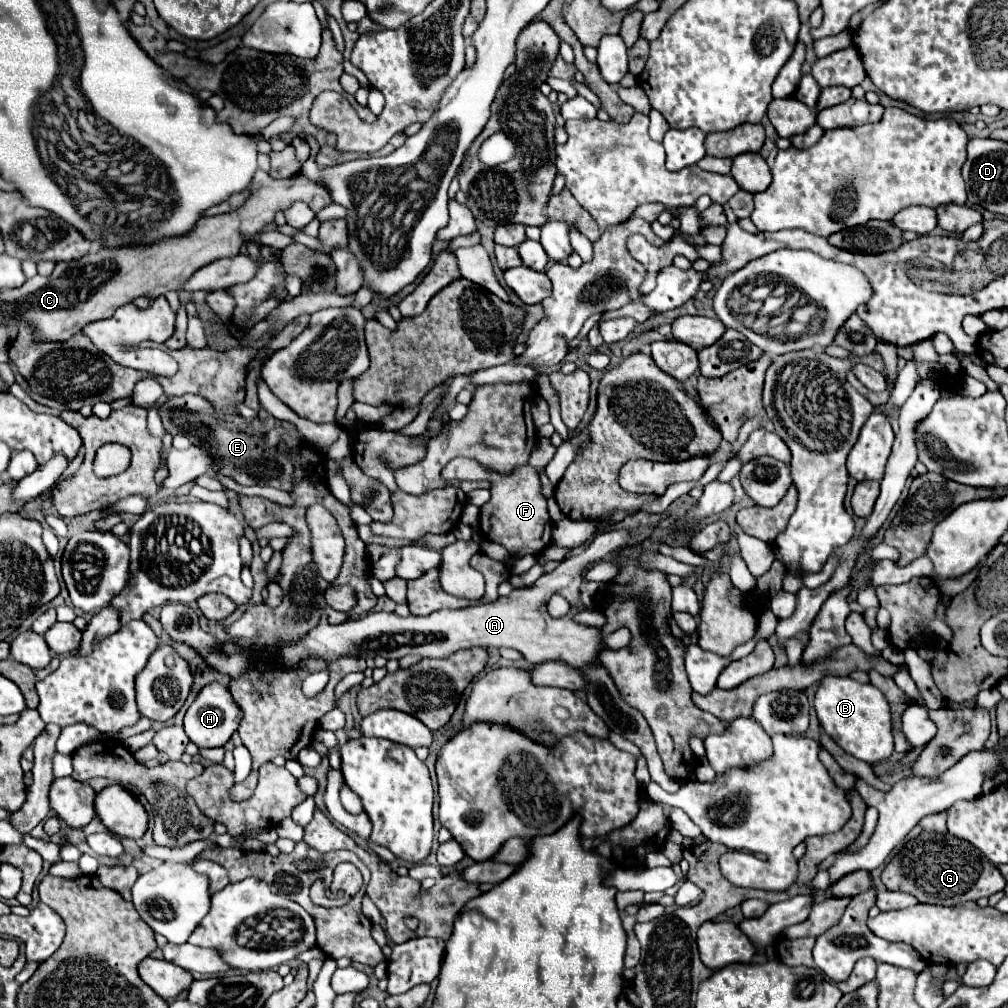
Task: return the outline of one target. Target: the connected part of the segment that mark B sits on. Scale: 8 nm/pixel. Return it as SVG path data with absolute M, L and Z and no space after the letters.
M828 676L820 682L814 708L820 720L822 730L848 754L868 764L886 760L894 752L894 738L892 738L892 722L890 722L890 708L872 684L858 684L852 678L838 678Z

